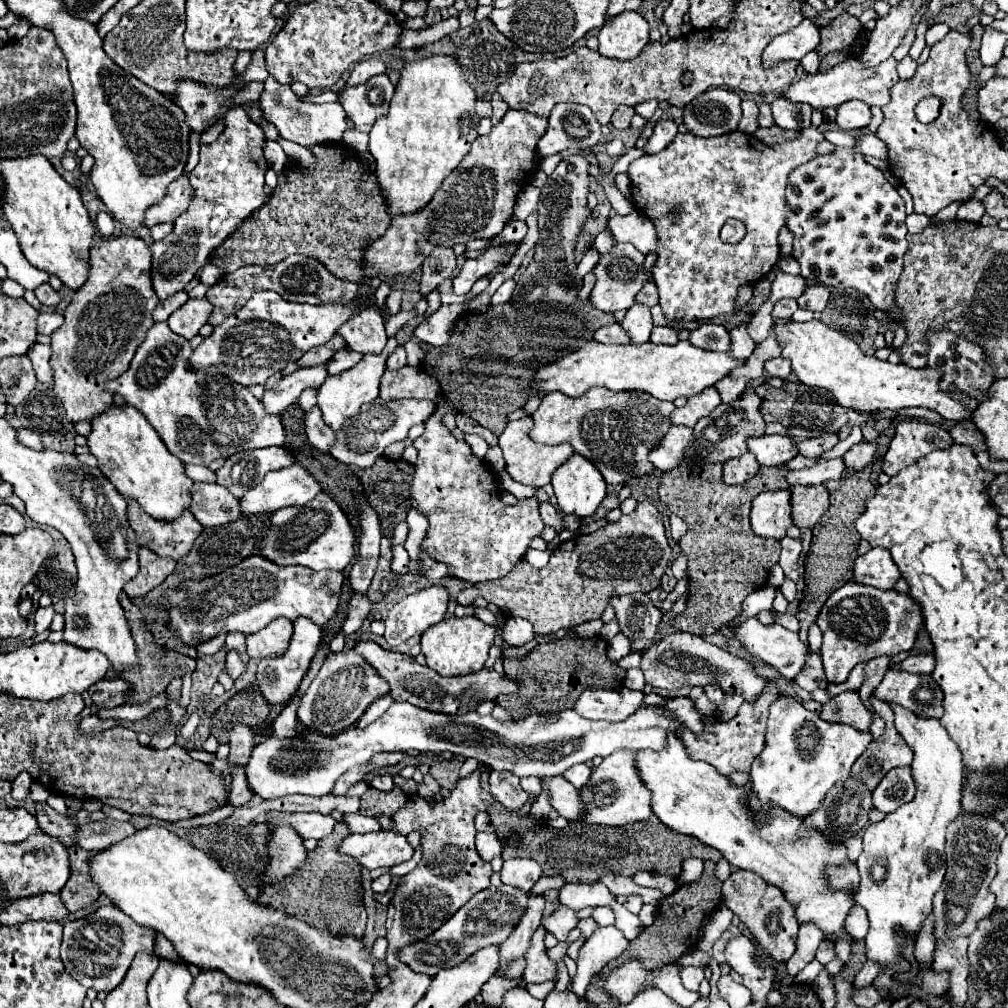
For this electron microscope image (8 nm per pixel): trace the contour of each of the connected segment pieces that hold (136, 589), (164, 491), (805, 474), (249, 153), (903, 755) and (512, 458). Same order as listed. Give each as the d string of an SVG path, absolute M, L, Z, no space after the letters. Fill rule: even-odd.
M139 549L139 573L125 585L125 593L135 599L147 595L151 589L161 585L175 569L175 561L161 559L153 555L149 549Z
M111 405L101 417L93 417L91 433L87 435L89 453L97 457L97 467L115 485L115 489L135 499L139 507L155 519L177 519L191 505L189 489L193 481L185 477L183 463L173 457L149 421L131 405Z
M831 459L831 461L821 461L815 463L813 467L807 469L799 469L799 471L789 471L785 477L785 481L789 481L789 485L819 485L825 483L829 479L839 479L845 473L845 463L843 459Z
M233 107L225 115L225 123L227 127L215 143L201 145L201 159L189 175L195 195L189 209L181 217L185 223L175 223L169 237L151 245L153 289L161 301L177 291L183 291L195 273L209 261L213 249L217 249L237 229L237 225L243 223L267 199L263 189L265 171L269 167L263 155L263 131L239 107Z
M871 697L873 709L883 717L885 721L885 733L865 749L865 753L855 761L853 775L859 775L869 789L875 789L877 783L889 773L893 767L911 765L913 751L909 745L899 737L895 725L893 725L893 711L889 705L883 705L879 699Z
M523 417L519 421L511 421L507 423L505 431L499 435L499 447L503 449L503 459L505 459L505 471L511 475L513 481L523 483L523 485L531 485L531 487L543 487L551 481L551 473L563 465L569 455L573 455L571 445L541 445L529 439L527 431L533 427L533 419L531 417Z

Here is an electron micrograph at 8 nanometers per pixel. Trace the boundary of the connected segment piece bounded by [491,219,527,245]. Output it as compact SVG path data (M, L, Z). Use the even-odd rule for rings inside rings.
M511 219L505 225L505 231L501 235L497 235L491 245L499 245L505 241L521 241L525 237L525 233L527 233L527 223L518 219Z

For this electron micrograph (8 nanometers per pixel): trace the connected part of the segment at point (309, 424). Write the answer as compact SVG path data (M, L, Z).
M317 405L305 413L303 423L305 423L305 433L307 433L309 443L313 447L317 447L319 451L329 451L329 447L335 441L335 433L333 433L333 429L329 429L329 425L325 425Z

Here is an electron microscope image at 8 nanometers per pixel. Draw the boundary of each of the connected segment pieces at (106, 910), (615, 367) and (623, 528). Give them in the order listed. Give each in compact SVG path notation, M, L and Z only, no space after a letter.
M107 905L95 913L67 921L63 925L61 961L65 971L77 979L83 987L93 987L95 991L113 991L125 977L137 951L153 953L155 931L135 923L131 917L121 913L117 907Z
M589 341L575 353L541 367L531 381L531 389L541 399L553 391L561 391L567 397L581 397L591 387L605 387L611 391L643 391L663 401L675 401L677 397L701 393L741 365L745 361L735 361L729 353L697 349L689 341L679 341L677 345L653 345L651 341L643 345L603 345Z
M649 501L637 503L635 511L629 515L621 515L617 523L609 523L595 533L589 535L577 535L565 543L561 543L553 553L549 563L543 569L531 567L527 561L519 561L515 569L495 581L485 581L485 583L475 583L469 589L463 589L457 597L459 605L471 605L477 597L487 599L489 603L495 603L503 615L507 617L523 617L533 623L535 633L539 635L549 635L557 633L561 627L571 627L571 625L581 625L591 619L599 619L607 607L607 601L615 595L627 595L627 593L649 593L661 585L661 577L665 575L667 565L671 563L671 547L665 537L665 527L663 527L663 517L657 511L657 507Z

